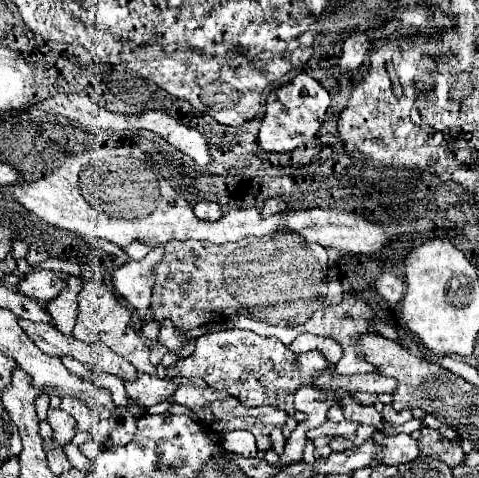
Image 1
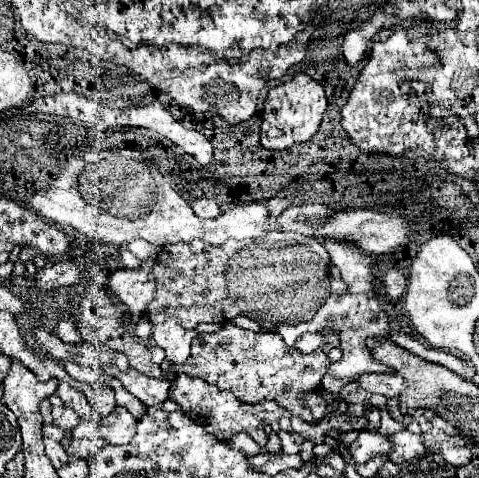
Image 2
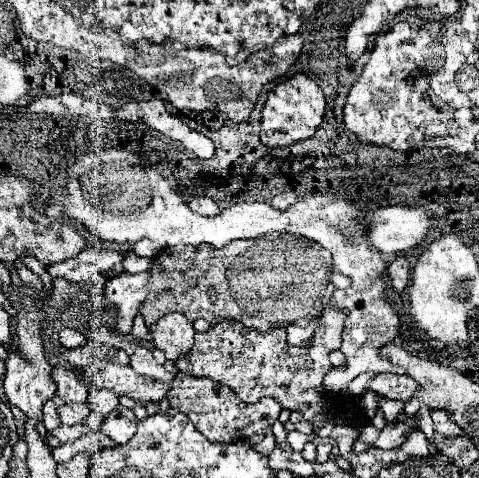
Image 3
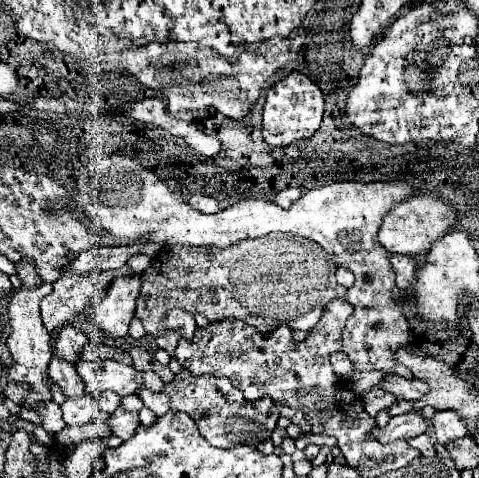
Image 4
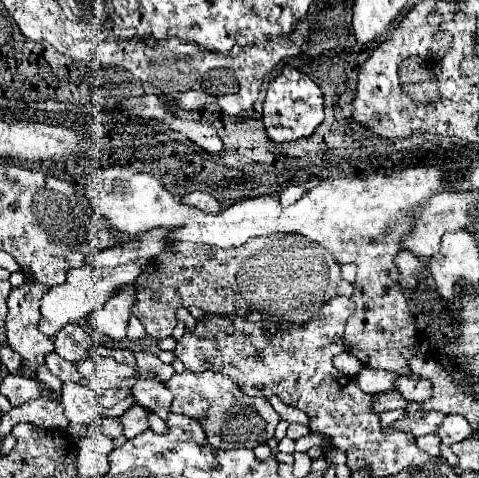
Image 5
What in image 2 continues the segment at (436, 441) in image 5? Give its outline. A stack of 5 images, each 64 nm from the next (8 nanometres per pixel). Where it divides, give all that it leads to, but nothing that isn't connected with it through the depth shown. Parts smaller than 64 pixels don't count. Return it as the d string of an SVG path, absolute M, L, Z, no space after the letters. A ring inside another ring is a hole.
M402 430L398 434L392 436L394 446L388 452L388 458L392 462L400 462L400 460L410 460L410 458L418 458L426 454L424 442L422 442L422 434L412 434L410 430Z

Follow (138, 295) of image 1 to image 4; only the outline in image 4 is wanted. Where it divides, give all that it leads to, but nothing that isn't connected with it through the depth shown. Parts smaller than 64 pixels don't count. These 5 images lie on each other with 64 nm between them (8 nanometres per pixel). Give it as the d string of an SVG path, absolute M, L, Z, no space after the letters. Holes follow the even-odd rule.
M124 276L112 282L106 298L102 300L102 310L96 310L96 320L108 336L120 338L128 334L138 294L140 276Z

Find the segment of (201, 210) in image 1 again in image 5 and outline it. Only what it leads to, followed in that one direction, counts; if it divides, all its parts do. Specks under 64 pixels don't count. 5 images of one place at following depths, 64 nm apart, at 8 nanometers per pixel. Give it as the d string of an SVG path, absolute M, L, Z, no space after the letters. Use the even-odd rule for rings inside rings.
M192 192L192 194L186 194L186 196L182 198L182 204L200 208L200 210L204 210L206 214L220 214L220 212L222 212L218 200L216 200L212 194L206 194L206 192Z

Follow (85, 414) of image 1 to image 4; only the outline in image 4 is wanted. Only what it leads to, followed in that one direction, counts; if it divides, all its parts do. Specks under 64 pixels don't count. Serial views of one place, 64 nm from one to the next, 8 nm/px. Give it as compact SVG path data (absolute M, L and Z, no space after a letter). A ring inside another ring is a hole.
M52 358L48 364L48 376L56 380L56 384L62 388L64 394L68 396L84 394L84 380L78 376L74 364L60 358Z

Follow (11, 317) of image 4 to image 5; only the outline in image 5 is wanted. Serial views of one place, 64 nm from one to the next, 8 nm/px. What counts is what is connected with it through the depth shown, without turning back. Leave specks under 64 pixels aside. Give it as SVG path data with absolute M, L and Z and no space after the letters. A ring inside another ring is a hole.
M22 284L18 288L12 288L8 294L8 316L6 316L6 336L8 336L8 344L12 350L16 350L18 354L22 354L26 370L22 372L22 376L30 376L36 378L36 368L44 362L44 356L48 352L54 350L54 342L50 338L46 338L42 332L38 332L36 322L40 318L40 298L48 292L48 288L44 284Z

